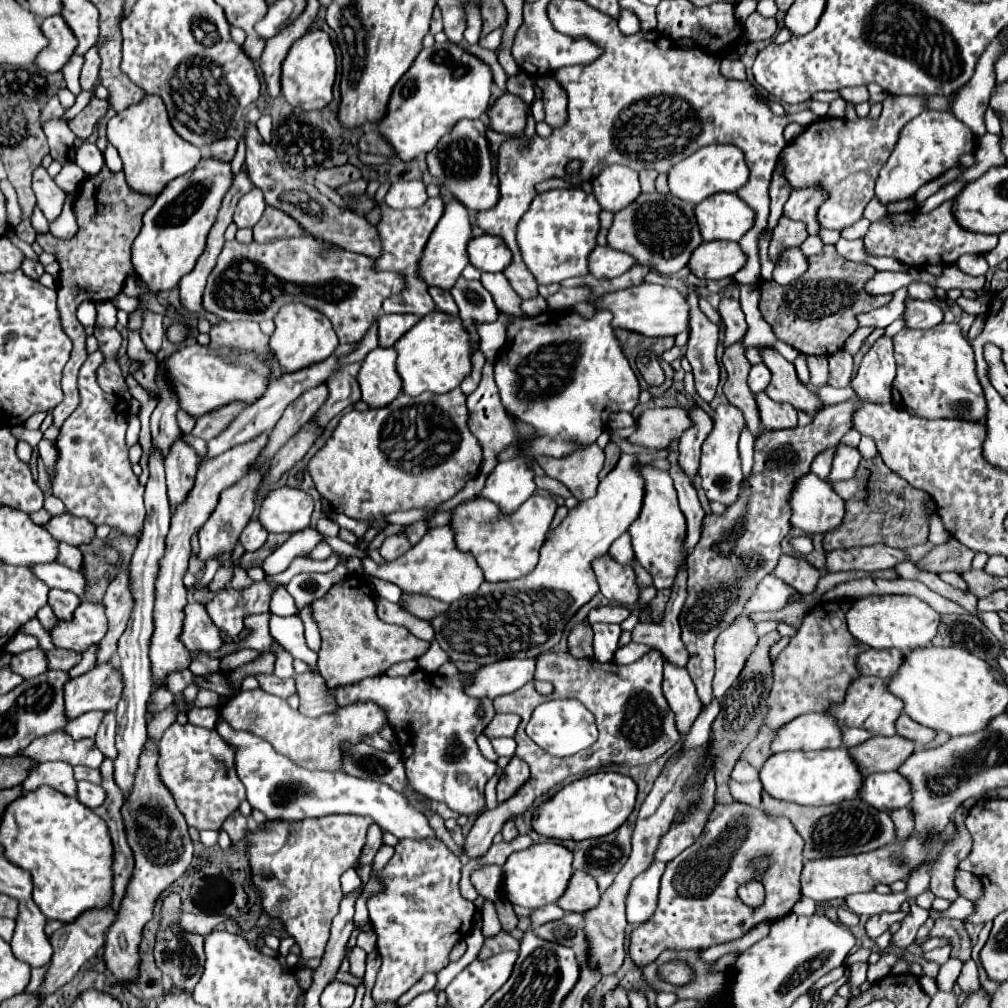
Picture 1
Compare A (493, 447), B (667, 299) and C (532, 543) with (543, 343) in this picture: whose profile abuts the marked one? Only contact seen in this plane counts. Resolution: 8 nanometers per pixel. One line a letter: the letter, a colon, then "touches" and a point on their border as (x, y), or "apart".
A: touches (498, 393)
B: touches (610, 317)
C: touches (498, 508)

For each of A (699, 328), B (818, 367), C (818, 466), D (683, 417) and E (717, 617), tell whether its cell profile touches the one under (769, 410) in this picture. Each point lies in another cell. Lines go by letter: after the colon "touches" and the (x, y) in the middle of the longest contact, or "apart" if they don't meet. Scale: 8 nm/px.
A: apart
B: apart
C: apart
D: apart
E: touches (779, 429)

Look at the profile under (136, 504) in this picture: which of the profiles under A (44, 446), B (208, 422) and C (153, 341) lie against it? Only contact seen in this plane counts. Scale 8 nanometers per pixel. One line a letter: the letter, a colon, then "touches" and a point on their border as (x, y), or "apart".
A: touches (55, 459)
B: apart
C: apart

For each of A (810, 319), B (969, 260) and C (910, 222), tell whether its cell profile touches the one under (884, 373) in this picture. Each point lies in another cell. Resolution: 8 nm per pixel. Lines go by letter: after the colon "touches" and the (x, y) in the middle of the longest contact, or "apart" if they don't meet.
A: apart
B: apart
C: apart

